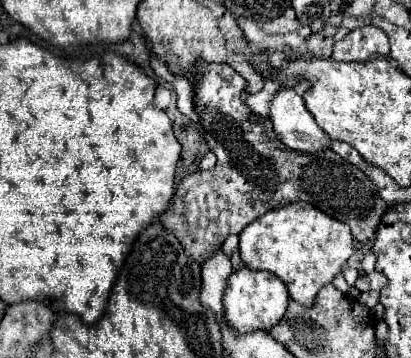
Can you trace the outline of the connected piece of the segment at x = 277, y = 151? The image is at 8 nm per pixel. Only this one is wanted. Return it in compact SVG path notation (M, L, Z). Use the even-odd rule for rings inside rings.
M199 64L199 66L201 68L195 74L195 112L199 116L199 124L203 126L205 142L217 156L217 164L207 172L195 172L185 176L177 184L169 208L163 214L159 214L159 222L179 238L185 252L201 264L209 256L209 252L213 252L225 242L229 234L239 234L249 222L253 222L257 216L265 214L271 208L299 200L309 202L315 208L327 212L331 218L349 224L351 234L355 236L357 242L361 244L371 242L377 234L381 216L389 210L389 206L385 206L381 196L377 196L377 186L371 184L371 180L357 166L341 160L341 156L337 156L329 148L315 154L291 152L291 148L285 148L277 140L267 138L275 136L271 120L253 114L251 108L241 98L245 96L245 78L233 72L233 68L229 68L227 64Z

